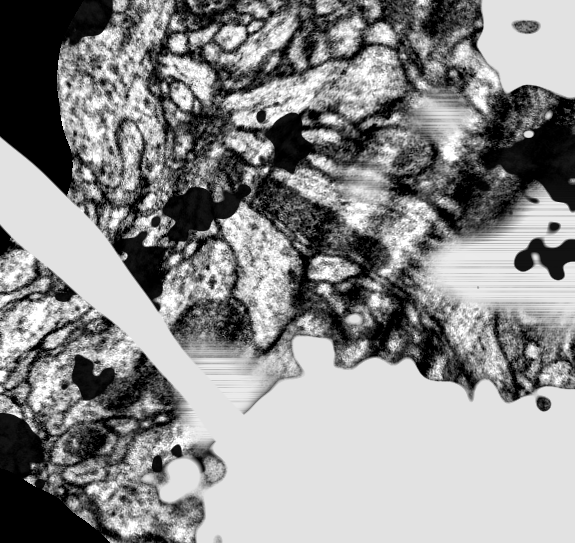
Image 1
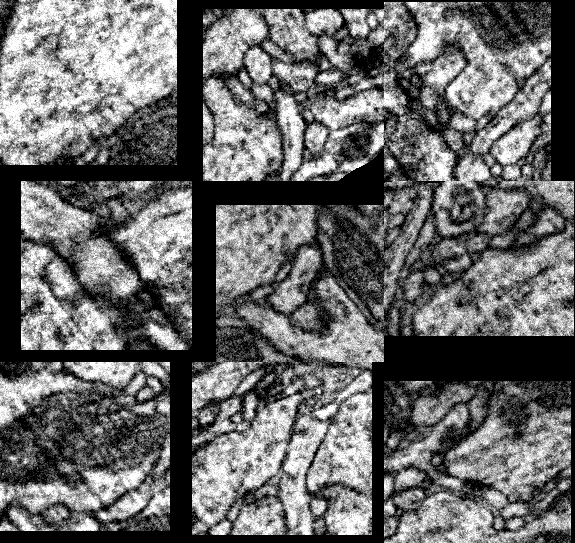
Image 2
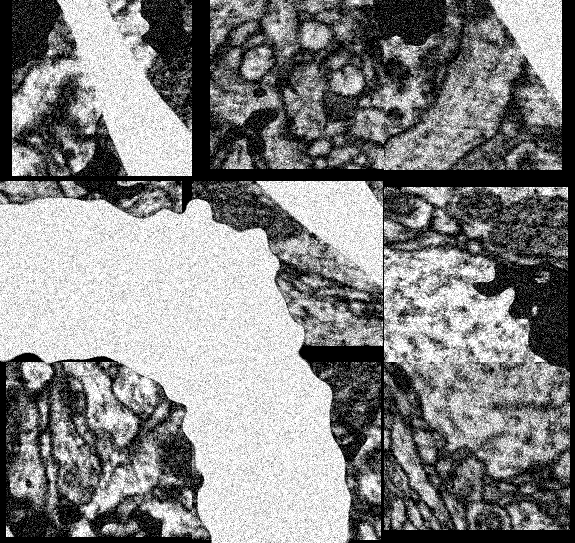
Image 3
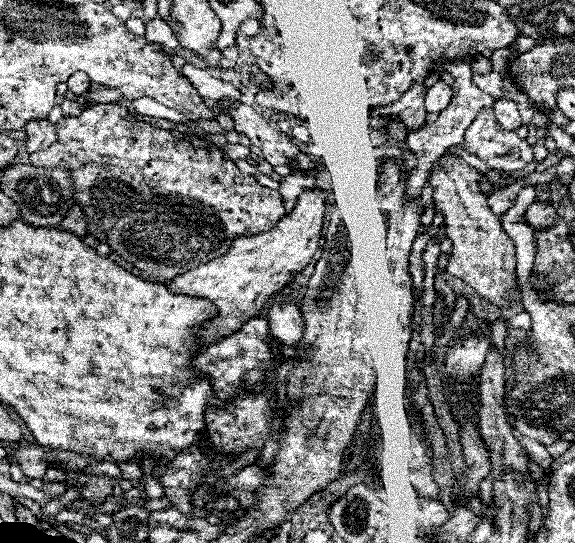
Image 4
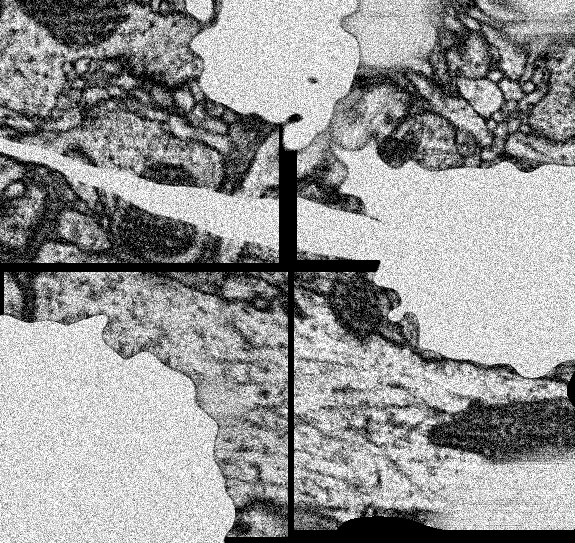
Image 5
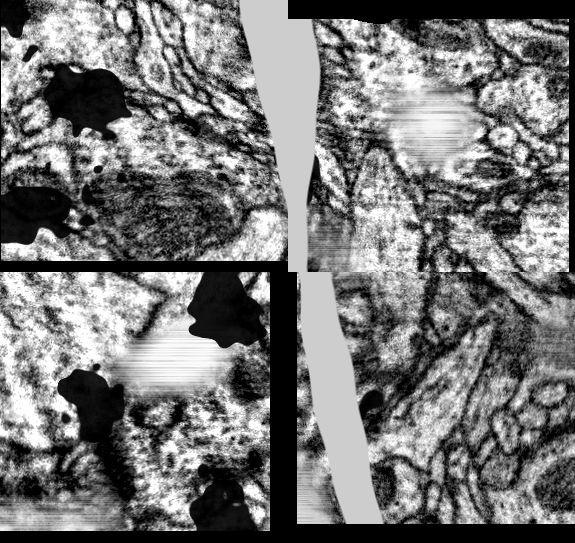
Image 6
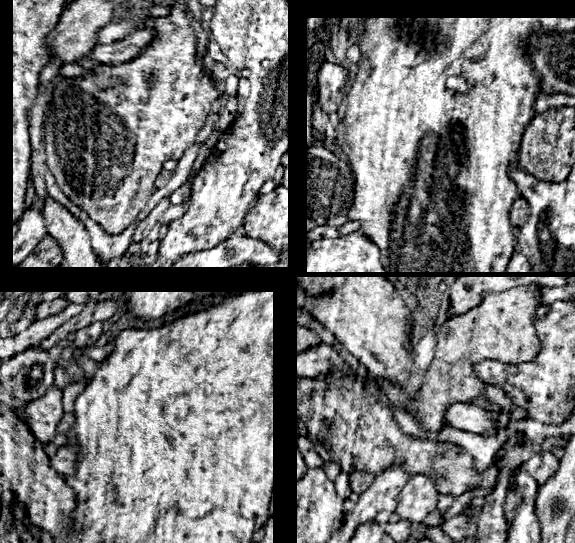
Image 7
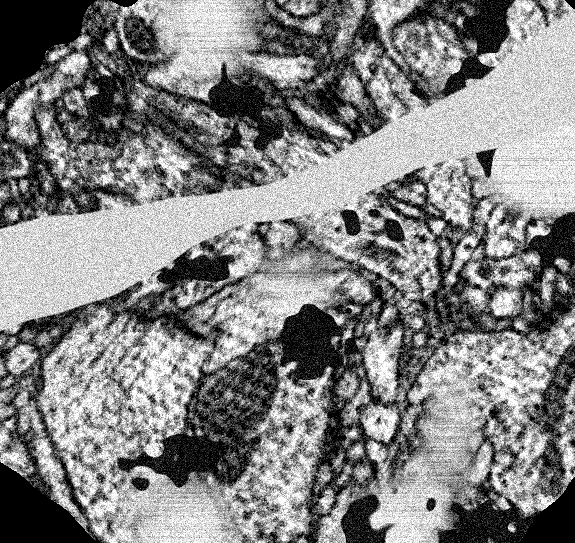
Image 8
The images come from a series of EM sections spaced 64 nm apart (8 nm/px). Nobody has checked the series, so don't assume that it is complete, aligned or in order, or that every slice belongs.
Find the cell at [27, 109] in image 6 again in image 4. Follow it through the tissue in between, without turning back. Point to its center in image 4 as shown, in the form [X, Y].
[42, 135]

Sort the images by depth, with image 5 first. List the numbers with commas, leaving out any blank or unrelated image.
5, 7, 2, 3, 1, 4, 8, 6

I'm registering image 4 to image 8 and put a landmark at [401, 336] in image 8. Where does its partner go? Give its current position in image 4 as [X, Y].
[298, 147]

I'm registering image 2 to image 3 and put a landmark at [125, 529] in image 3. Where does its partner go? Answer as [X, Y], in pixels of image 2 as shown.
[50, 487]

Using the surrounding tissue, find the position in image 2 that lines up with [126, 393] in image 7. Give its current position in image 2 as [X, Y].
[481, 305]

